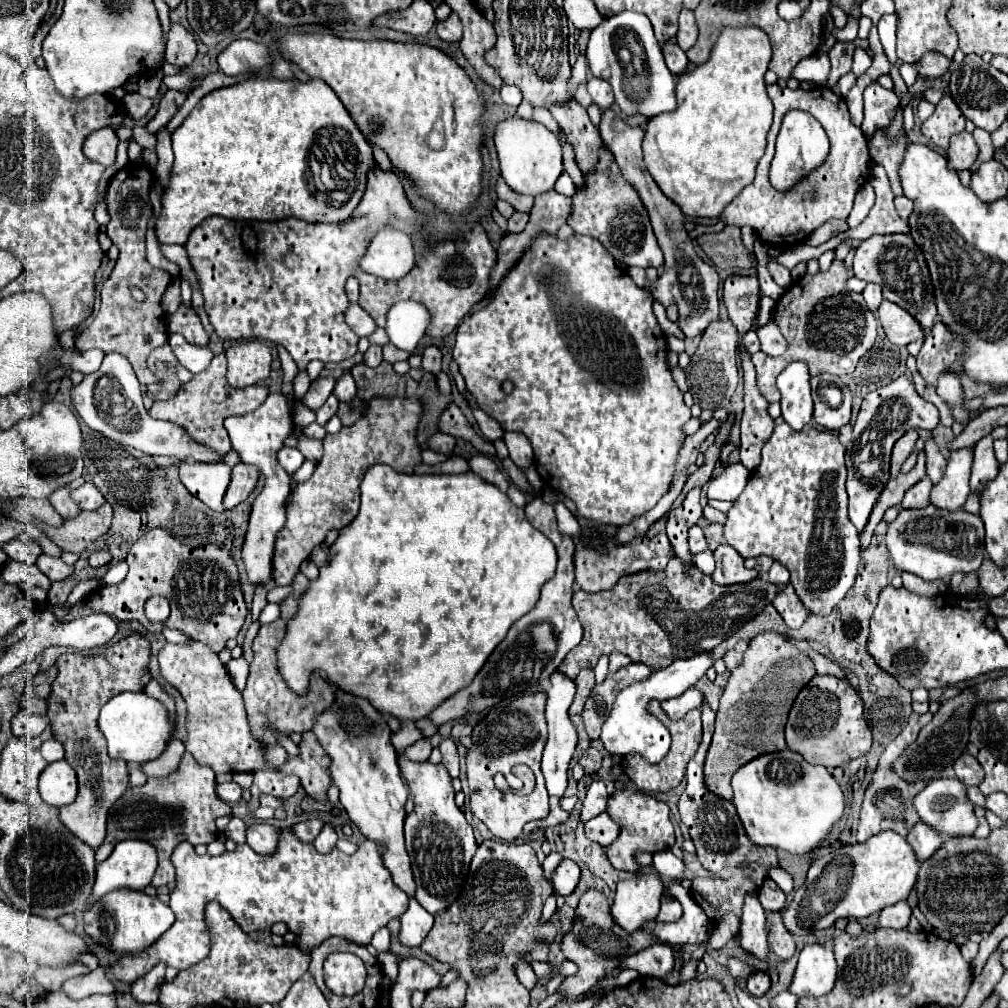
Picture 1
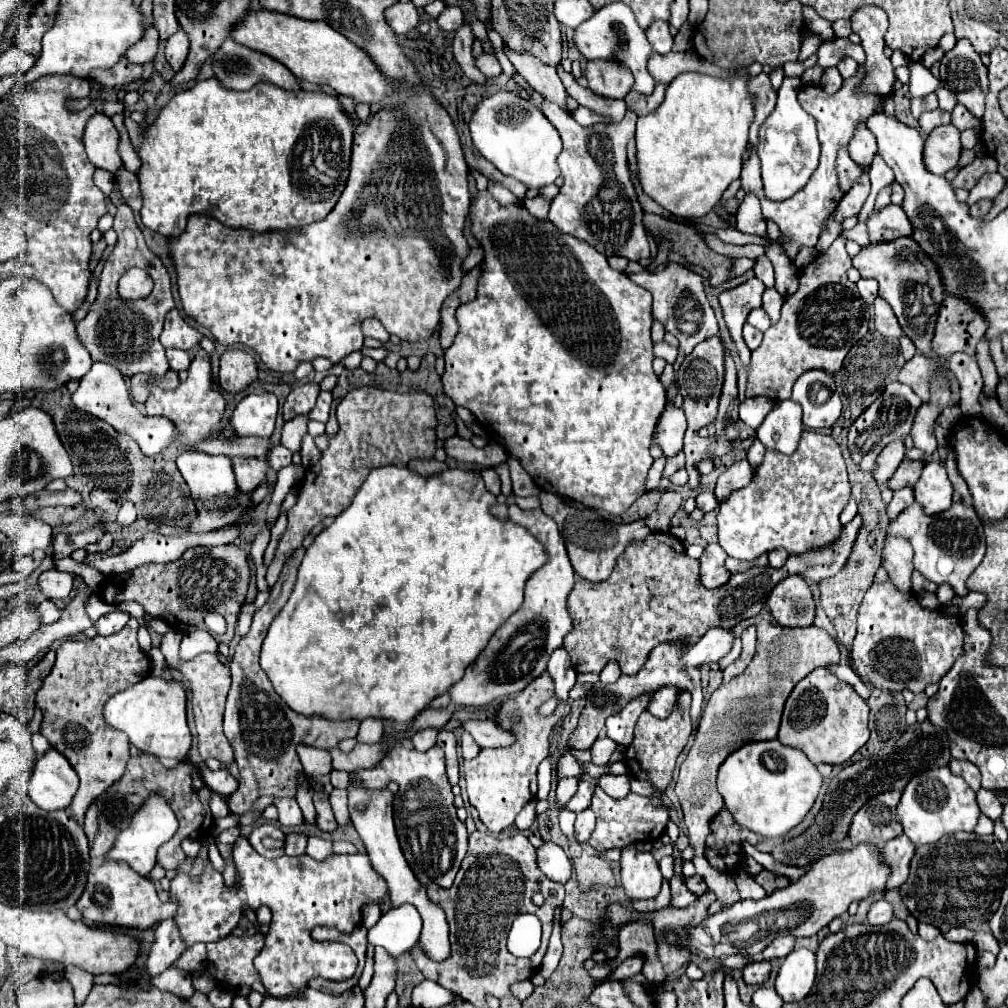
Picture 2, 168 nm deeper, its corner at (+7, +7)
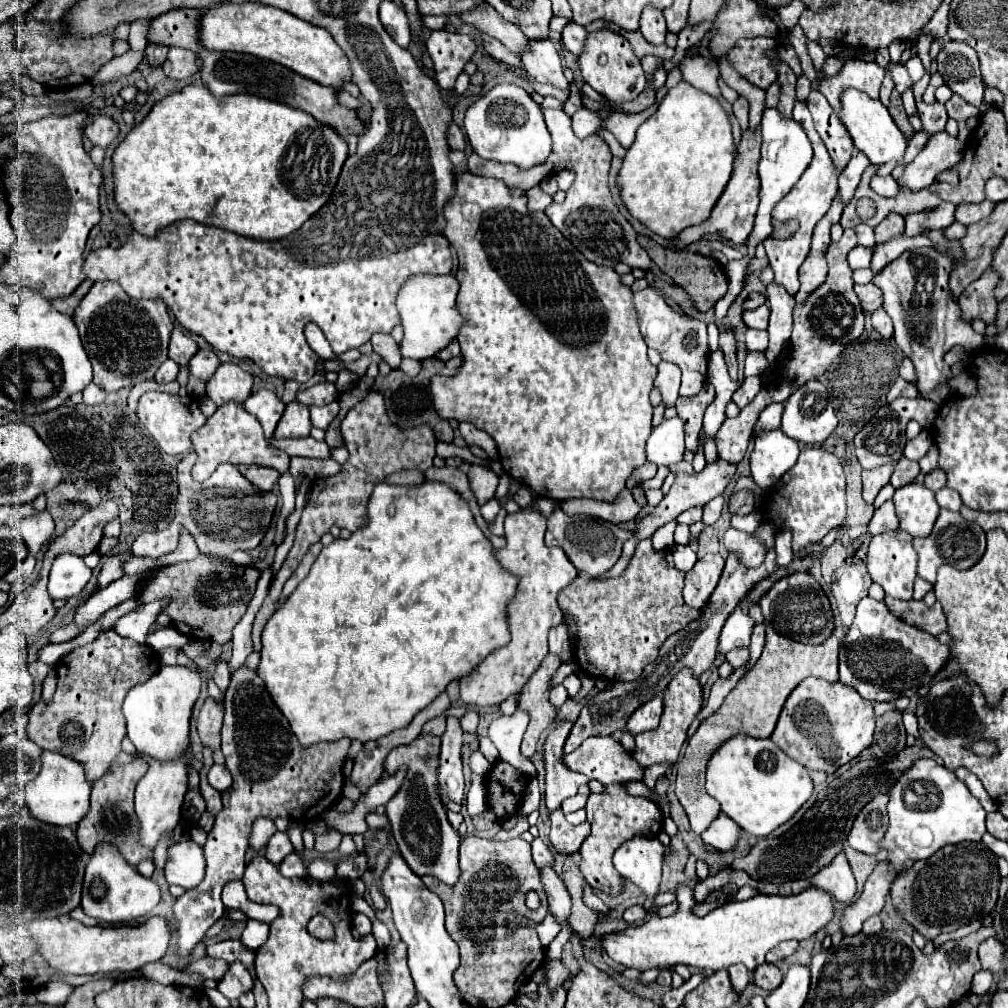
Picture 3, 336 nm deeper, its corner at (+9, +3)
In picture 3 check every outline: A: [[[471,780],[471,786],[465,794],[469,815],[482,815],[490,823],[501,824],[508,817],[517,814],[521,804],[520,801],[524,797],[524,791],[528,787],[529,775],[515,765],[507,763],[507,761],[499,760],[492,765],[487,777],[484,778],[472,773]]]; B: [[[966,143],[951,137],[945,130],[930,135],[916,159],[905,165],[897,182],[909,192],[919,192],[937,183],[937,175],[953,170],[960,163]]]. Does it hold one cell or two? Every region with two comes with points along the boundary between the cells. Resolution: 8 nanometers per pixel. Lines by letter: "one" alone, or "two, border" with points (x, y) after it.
A: two, border (485, 778), (484, 784), (487, 795), (482, 814)
B: one

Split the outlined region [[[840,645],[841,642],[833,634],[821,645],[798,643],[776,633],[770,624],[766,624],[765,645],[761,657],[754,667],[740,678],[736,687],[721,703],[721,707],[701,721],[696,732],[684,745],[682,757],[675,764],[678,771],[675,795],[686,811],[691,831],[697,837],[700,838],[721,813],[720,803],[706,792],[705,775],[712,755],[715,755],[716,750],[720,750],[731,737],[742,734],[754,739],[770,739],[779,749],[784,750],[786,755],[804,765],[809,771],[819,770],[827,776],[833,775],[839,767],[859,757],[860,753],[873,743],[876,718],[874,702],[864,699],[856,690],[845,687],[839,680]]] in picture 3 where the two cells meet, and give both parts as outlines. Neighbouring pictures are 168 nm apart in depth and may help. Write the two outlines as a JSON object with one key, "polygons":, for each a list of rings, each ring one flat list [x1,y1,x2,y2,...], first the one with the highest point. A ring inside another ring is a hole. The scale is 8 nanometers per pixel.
{"polygons":[[[766,624,765,645,761,657,754,667,740,678,736,687,721,703,721,707,701,721,696,732,684,745,682,757,675,764,678,771,675,795,686,811,691,831,697,837,700,838,721,813,720,803,708,795,705,788,707,765,712,755,738,734,749,735,754,739,769,739,788,696,803,679,813,676,829,682,838,681,840,645,841,642,833,634,821,645,798,643,776,633,770,624]],[[807,677,788,696,769,739,809,771,819,770,827,776,833,775,839,767,859,757,860,753,873,743,876,718,873,706,874,702,864,699,851,687,845,687,840,680,829,682,819,677]]]}

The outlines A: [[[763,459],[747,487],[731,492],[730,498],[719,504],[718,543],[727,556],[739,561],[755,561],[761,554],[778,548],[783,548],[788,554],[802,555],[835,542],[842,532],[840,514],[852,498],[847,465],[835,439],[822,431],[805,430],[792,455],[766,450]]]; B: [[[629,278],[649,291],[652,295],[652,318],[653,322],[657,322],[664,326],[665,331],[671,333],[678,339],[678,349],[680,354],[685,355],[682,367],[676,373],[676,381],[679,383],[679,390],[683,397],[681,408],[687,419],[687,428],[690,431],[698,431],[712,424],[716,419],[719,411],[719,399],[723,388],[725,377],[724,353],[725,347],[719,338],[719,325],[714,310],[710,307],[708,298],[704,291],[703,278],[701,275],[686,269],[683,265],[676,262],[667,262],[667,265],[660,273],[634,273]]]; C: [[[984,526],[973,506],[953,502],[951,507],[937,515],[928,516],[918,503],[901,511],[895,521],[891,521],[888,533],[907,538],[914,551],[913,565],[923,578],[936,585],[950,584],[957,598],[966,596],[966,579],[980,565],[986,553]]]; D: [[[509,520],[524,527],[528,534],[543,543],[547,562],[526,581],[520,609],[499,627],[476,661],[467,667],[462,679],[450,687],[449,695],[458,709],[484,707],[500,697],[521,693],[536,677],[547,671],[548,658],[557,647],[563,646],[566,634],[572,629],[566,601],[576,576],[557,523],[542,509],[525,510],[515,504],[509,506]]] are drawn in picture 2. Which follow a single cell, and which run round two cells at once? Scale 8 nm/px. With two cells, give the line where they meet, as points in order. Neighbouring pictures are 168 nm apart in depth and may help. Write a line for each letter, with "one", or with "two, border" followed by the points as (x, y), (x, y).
A: one
B: two, border (717, 336), (706, 338), (687, 356)
C: one
D: one

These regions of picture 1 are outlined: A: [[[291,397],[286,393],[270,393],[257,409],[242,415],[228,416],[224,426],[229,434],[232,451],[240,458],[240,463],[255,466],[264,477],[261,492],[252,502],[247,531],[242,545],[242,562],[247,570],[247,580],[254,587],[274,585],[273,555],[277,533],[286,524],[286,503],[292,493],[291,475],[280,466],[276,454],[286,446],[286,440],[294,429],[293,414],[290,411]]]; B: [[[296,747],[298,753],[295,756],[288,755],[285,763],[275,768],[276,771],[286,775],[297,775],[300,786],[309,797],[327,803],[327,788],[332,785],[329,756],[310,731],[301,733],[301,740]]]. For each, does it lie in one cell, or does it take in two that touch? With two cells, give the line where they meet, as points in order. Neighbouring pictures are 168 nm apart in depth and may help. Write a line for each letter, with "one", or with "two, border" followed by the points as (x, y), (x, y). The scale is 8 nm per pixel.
A: one
B: one

